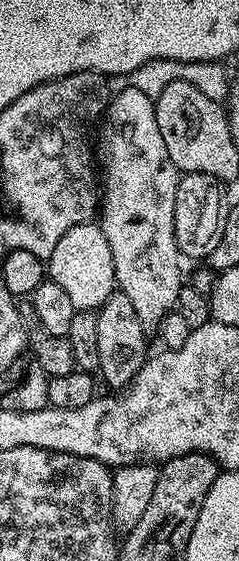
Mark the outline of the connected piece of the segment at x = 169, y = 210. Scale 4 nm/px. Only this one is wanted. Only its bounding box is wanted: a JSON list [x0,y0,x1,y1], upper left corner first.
[95,89,183,331]

